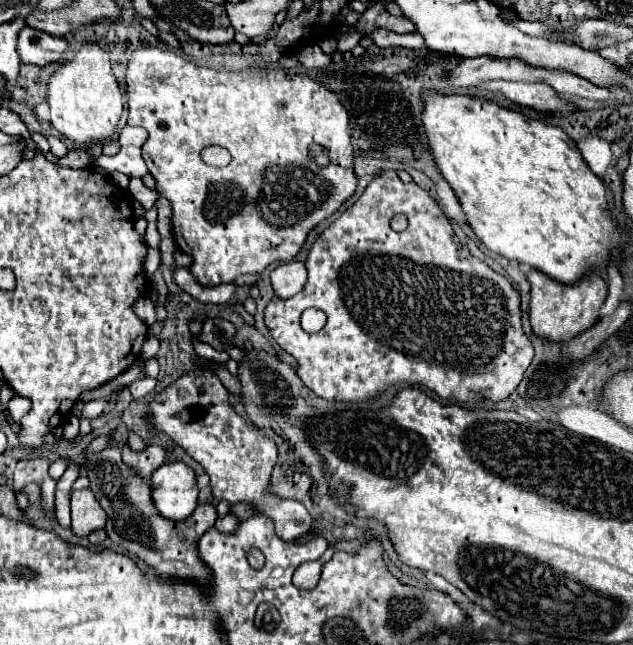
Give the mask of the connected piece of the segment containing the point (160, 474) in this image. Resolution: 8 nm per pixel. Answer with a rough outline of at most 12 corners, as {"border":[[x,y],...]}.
{"border":[[176,461],[152,473],[164,519],[184,521],[198,505],[194,471]]}

